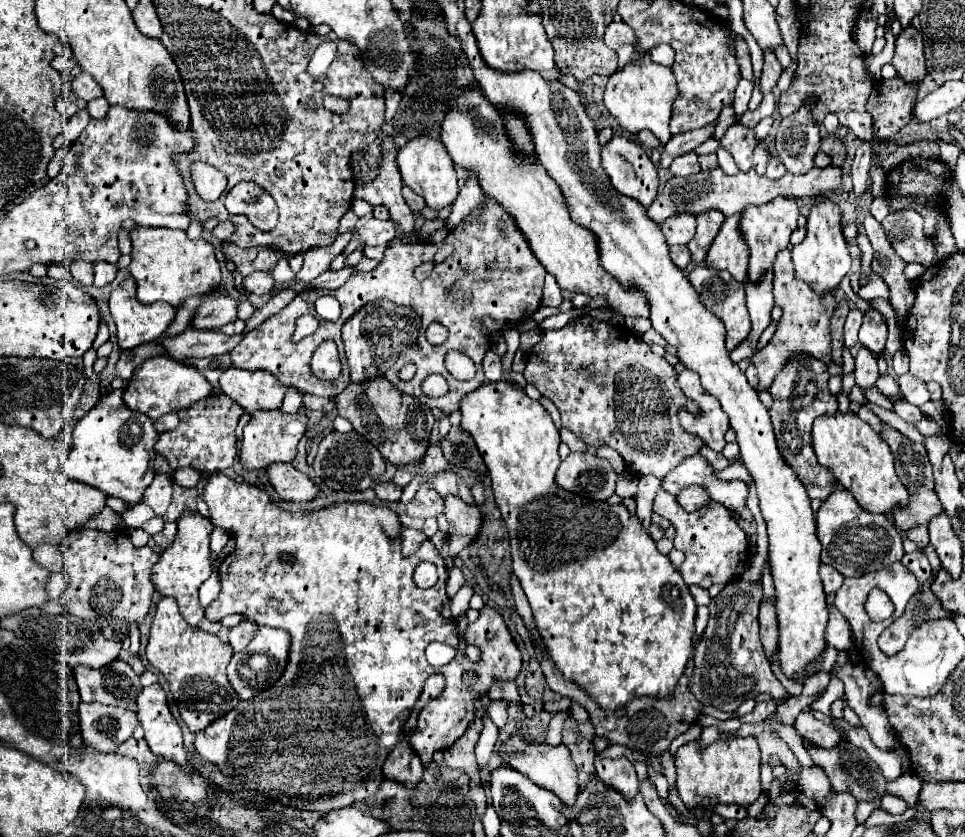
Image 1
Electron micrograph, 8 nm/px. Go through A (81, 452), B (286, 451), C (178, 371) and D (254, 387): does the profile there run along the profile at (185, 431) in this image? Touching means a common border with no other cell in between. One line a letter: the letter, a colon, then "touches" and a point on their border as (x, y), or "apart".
A: touches (155, 444)
B: touches (238, 450)
C: touches (196, 402)
D: touches (233, 400)

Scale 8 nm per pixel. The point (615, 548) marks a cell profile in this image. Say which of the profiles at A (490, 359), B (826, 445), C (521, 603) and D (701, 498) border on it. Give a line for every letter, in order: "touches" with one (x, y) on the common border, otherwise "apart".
A: touches (494, 381)
B: apart
C: touches (526, 598)
D: apart

